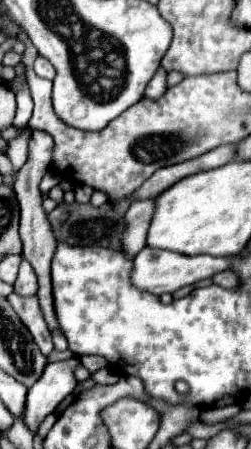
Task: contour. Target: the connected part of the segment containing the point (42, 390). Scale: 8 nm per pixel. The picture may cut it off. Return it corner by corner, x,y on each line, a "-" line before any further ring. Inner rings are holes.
69,358
63,362
49,362
45,366
43,376
27,394
25,416
21,418
33,432
37,432
41,420
55,412
55,408
75,390
77,378
73,372
79,364
79,358

